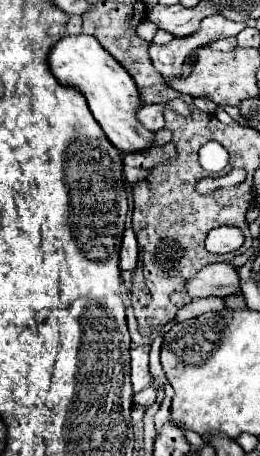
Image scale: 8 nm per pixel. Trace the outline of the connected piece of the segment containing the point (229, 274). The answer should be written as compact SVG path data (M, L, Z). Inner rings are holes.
M218 262L202 268L194 278L190 278L186 282L186 290L190 296L226 298L240 292L240 278L232 264Z

